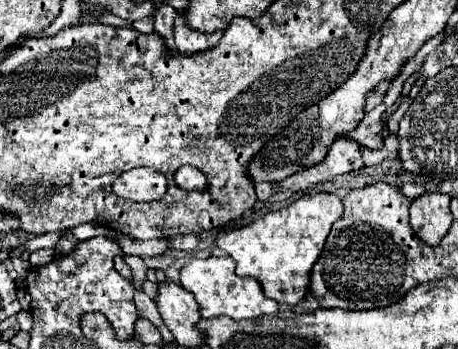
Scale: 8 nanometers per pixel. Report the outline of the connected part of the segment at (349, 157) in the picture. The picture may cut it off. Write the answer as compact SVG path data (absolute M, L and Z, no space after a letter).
M340 136L340 140L334 140L332 148L328 150L328 158L320 162L318 166L306 168L304 172L298 172L296 176L290 176L288 180L276 184L278 190L306 190L318 182L332 180L338 174L356 172L364 166L360 156L360 144L346 140Z

